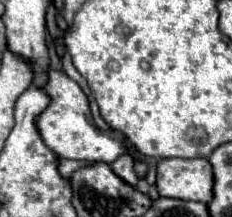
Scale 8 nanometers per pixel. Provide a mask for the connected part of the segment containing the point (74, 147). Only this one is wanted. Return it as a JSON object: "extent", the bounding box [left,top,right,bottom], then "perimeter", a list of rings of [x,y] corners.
{"extent":[37,71,129,163],"perimeter":[[[49,71],[49,81],[45,91],[51,95],[51,105],[39,115],[37,127],[47,147],[51,147],[63,159],[85,159],[95,163],[113,163],[121,155],[127,155],[129,149],[125,145],[125,137],[119,131],[103,131],[95,125],[89,101],[83,89],[69,79],[63,71]]]}

